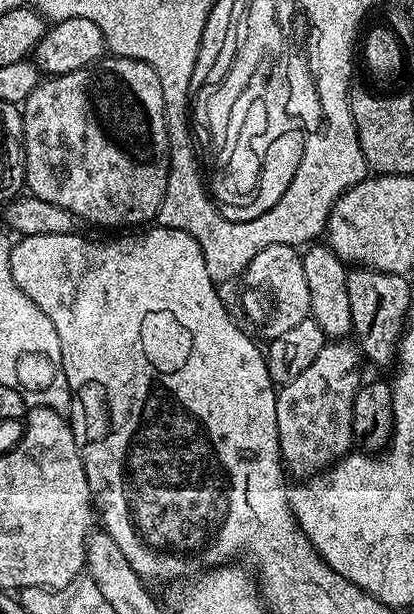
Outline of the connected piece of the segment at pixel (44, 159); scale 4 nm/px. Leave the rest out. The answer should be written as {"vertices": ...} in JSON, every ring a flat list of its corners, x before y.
{"vertices":[[102,57,89,67,75,69,75,73,63,73,42,78,36,89,20,104,21,124,25,138,25,187,28,194,39,197,43,201,51,201,51,205,59,205,59,209,67,209,81,219,82,224,94,223,97,227,125,227,121,229,137,229,142,225,154,222,163,205,163,193,167,193,167,177,169,176,169,138,167,137,167,121,165,120,165,102,163,101,163,85,159,85,157,71,151,69,149,63,138,59,122,59,120,57]]}

